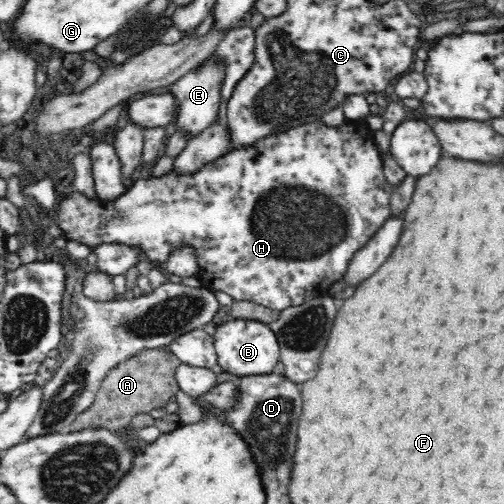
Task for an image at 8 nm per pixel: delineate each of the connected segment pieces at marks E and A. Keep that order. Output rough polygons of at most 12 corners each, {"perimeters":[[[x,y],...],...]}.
{"perimeters":[[[221,62],[207,63],[170,85],[176,131],[188,141],[216,122]],[[145,348],[107,373],[67,432],[120,435],[178,394],[180,360]]]}

